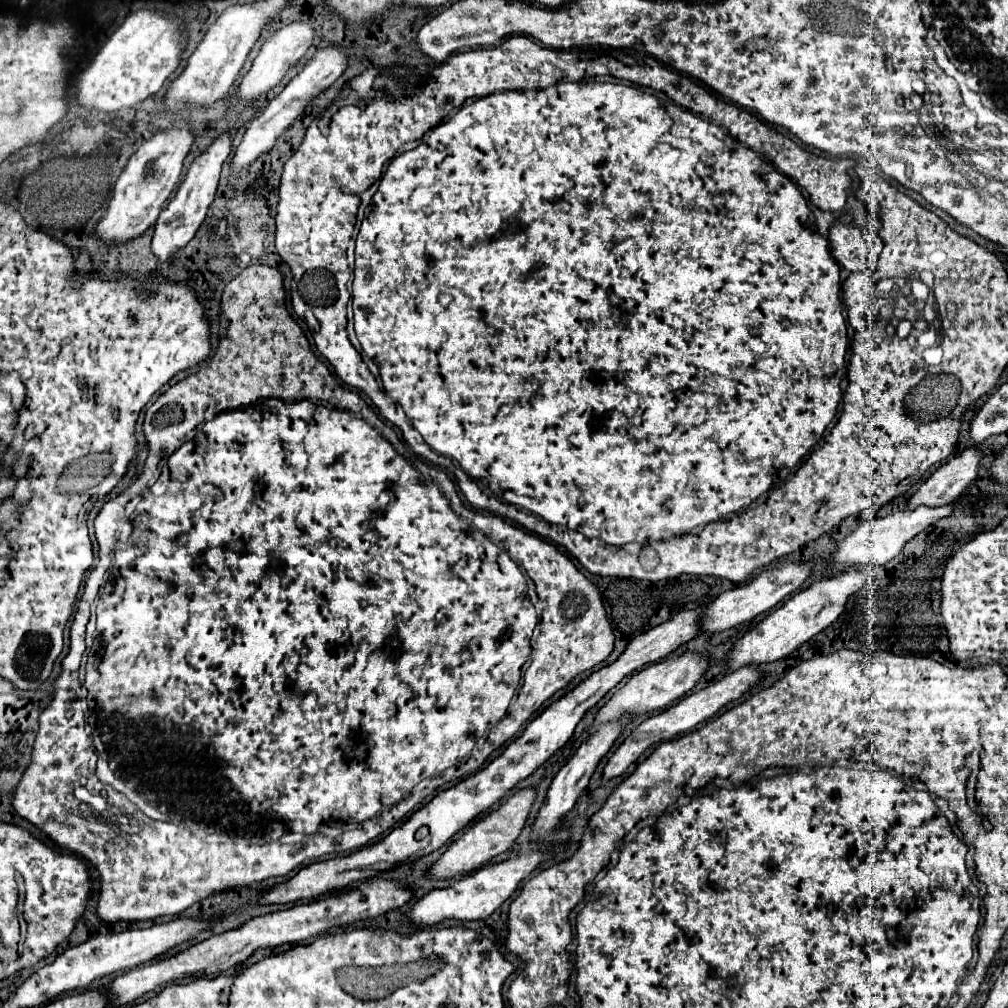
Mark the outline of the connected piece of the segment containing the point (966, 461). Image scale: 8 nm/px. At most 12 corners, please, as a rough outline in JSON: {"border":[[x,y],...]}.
{"border":[[973,448],[941,464],[907,510],[953,504],[977,478]]}

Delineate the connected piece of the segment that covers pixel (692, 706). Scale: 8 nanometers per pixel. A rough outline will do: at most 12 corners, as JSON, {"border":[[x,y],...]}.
{"border":[[739,668],[647,718],[603,768],[621,776],[647,748],[693,730],[759,678]]}

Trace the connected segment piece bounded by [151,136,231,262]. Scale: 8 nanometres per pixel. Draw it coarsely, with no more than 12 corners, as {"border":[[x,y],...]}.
{"border":[[219,136],[195,158],[151,242],[169,262],[207,216],[231,152]]}

